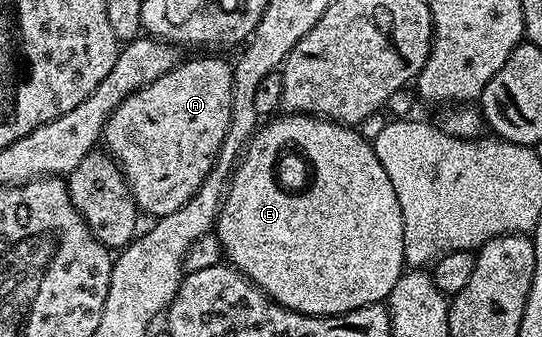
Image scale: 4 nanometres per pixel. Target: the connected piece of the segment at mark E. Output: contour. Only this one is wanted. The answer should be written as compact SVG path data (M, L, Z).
M286 112L266 121L269 122L266 125L264 122L245 146L245 151L241 154L236 169L233 170L229 190L217 216L215 234L221 242L228 264L257 284L265 292L268 300L296 313L306 313L312 317L334 317L340 313L355 311L364 305L384 302L406 268L403 243L405 224L399 211L399 199L395 199L395 187L391 187L391 179L387 179L387 171L383 171L383 163L379 163L379 155L375 155L372 144L365 141L356 128L343 125L339 121L330 121L327 117Z

